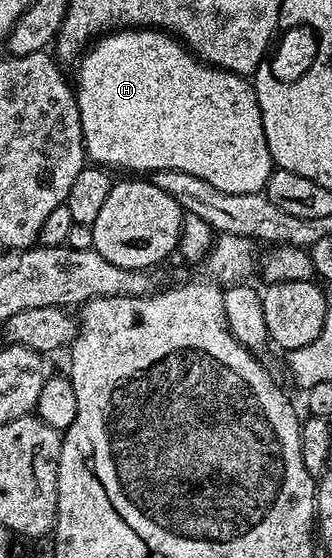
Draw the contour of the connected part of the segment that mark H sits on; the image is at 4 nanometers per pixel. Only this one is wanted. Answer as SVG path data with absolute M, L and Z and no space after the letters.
M152 27L113 29L102 34L80 56L76 67L75 94L85 154L94 164L106 169L118 167L125 171L121 173L179 169L179 173L203 177L223 193L264 192L275 164L271 149L267 149L257 94L246 76L202 63L180 39Z

